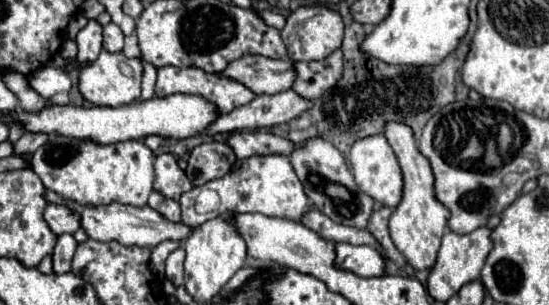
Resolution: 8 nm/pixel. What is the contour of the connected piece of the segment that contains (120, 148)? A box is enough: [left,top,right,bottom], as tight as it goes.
[31,135,153,207]

